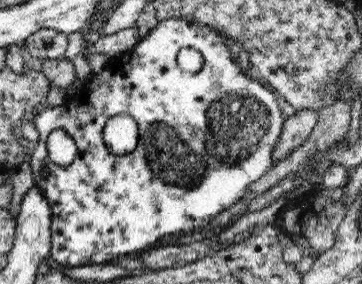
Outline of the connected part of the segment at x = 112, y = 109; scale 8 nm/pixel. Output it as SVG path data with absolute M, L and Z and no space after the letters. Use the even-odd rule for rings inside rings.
M166 19L155 24L153 29L147 31L147 35L143 35L139 40L138 45L135 45L131 50L122 52L119 55L112 55L109 60L98 73L92 74L89 78L89 83L80 87L75 95L66 97L64 102L58 106L48 106L35 117L35 127L39 130L40 136L38 144L35 148L35 153L30 159L30 170L34 181L34 185L41 188L43 196L47 198L49 204L49 212L51 212L51 248L50 256L55 262L73 267L98 265L114 262L117 257L125 254L134 255L139 251L151 248L155 243L167 235L172 233L181 233L190 230L203 230L210 219L219 215L222 211L229 209L235 205L246 193L247 188L260 177L263 177L274 166L275 161L272 157L275 146L278 144L283 133L283 126L286 122L286 116L282 112L281 106L278 104L277 95L273 87L265 82L263 77L260 77L255 69L251 67L251 75L241 71L241 64L238 58L234 58L231 53L233 41L230 41L226 35L219 33L217 29L210 25L202 23L190 22L188 19ZM184 48L197 49L203 55L204 64L201 71L197 73L185 73L177 67L177 53ZM129 114L138 123L139 143L131 153L125 155L115 155L106 146L104 142L103 128L106 121L114 115ZM55 129L63 129L66 131L77 144L77 155L73 163L69 167L63 168L50 160L46 141L48 135ZM47 167L50 171L48 179L43 180L39 176L39 170Z

